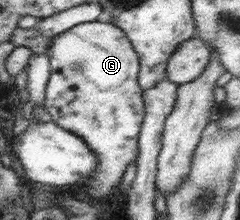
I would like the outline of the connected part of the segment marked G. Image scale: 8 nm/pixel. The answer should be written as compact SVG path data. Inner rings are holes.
M93 21L71 27L68 31L53 37L48 45L50 59L50 77L43 102L47 113L59 127L79 135L97 157L94 173L85 178L73 191L85 193L91 201L105 201L116 190L126 173L127 167L134 163L139 155L138 137L145 117L143 101L144 89L139 86L138 73L140 59L125 33L112 23Z

